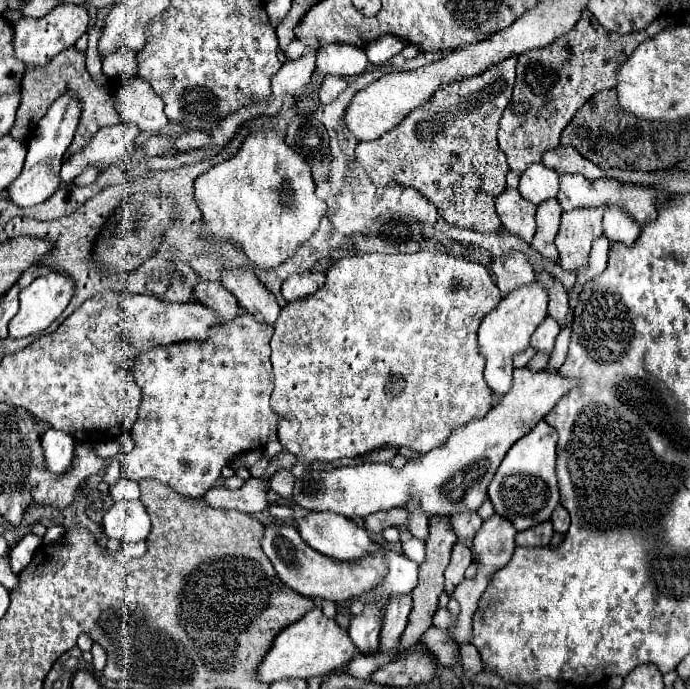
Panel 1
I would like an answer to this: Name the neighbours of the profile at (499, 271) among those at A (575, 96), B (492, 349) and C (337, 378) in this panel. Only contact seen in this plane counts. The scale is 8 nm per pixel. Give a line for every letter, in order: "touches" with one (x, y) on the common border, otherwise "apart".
A: apart
B: touches (517, 288)
C: touches (499, 290)

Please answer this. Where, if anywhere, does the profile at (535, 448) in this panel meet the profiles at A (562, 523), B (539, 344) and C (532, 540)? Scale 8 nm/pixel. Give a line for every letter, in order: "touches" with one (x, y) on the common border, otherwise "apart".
A: touches (552, 511)
B: apart
C: touches (533, 526)

